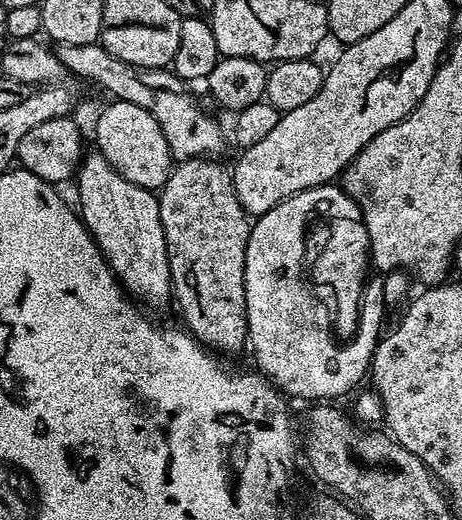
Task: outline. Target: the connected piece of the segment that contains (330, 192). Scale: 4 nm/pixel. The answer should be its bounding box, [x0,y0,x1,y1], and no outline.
[245,183,389,402]

